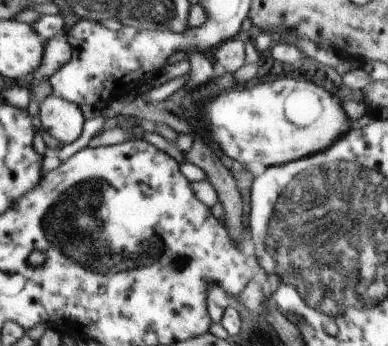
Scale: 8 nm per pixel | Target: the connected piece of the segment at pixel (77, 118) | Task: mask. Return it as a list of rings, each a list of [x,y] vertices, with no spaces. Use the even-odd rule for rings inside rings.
[[[54,95],[39,104],[42,132],[55,137],[62,144],[72,143],[82,135],[86,117],[77,103]]]

